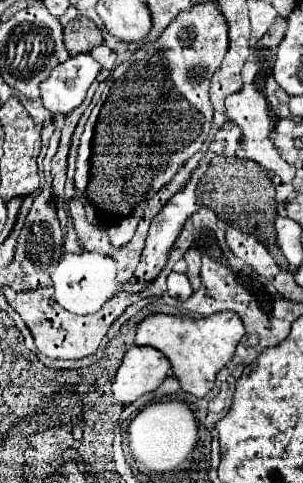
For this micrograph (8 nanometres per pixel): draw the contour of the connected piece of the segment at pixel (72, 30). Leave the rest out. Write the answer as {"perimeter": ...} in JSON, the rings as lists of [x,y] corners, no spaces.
{"perimeter":[[[78,16],[76,20],[72,20],[64,28],[64,46],[70,52],[70,56],[82,54],[82,52],[90,52],[92,48],[96,48],[102,42],[104,42],[102,40],[102,32],[86,16]]]}

